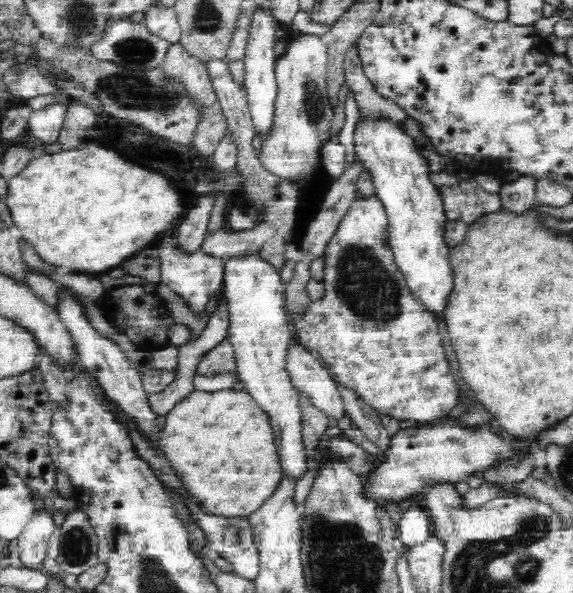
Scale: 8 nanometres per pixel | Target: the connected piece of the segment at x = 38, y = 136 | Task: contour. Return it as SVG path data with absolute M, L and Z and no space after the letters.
M71 100L52 101L42 107L34 110L29 117L28 131L20 139L20 144L34 144L34 146L55 143L64 121L66 113L70 109Z

